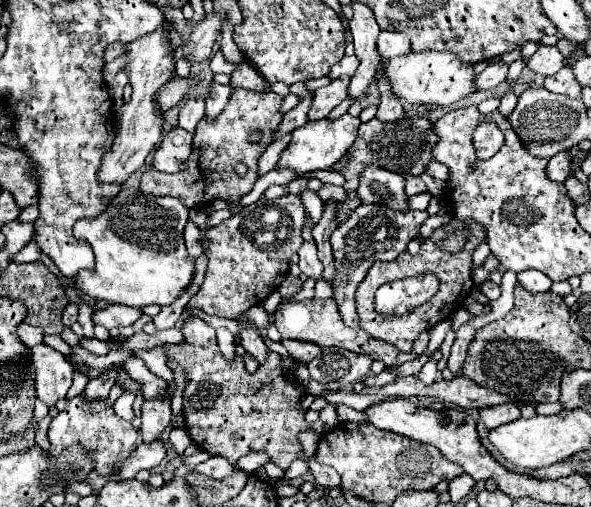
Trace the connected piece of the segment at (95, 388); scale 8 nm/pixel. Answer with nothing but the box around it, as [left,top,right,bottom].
[82,372,116,402]

